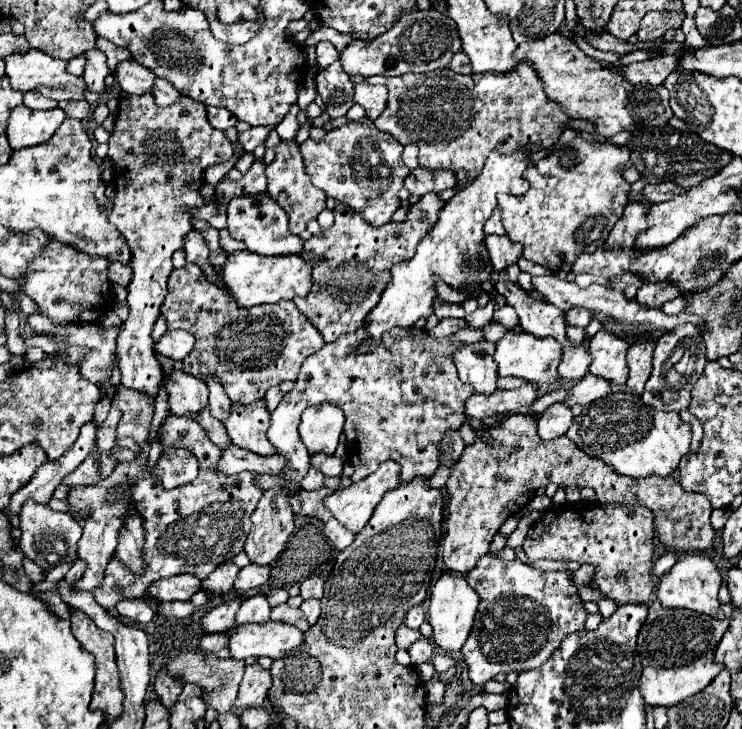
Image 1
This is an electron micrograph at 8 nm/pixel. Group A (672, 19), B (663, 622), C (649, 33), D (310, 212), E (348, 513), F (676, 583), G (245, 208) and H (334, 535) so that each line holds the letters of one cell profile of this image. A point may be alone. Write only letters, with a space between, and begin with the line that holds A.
A C
B
D
E
F
G
H

